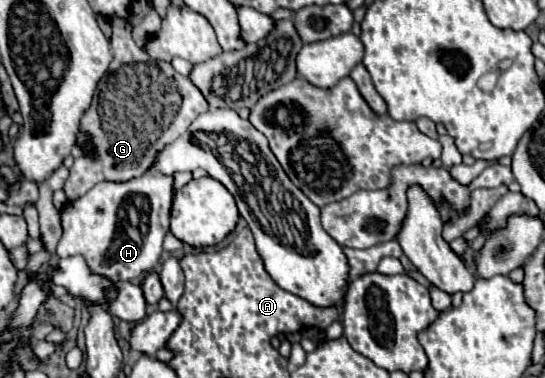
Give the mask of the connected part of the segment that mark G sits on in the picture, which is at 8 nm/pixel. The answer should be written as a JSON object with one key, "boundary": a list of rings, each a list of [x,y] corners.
{"boundary":[[[119,16],[111,20],[113,62],[107,76],[101,78],[89,110],[81,118],[81,130],[93,134],[97,158],[77,158],[63,186],[69,200],[79,198],[95,182],[123,182],[141,176],[153,164],[153,154],[161,146],[177,140],[191,122],[207,112],[207,100],[201,90],[185,76],[177,74],[169,62],[153,60],[131,38],[131,24]]]}

